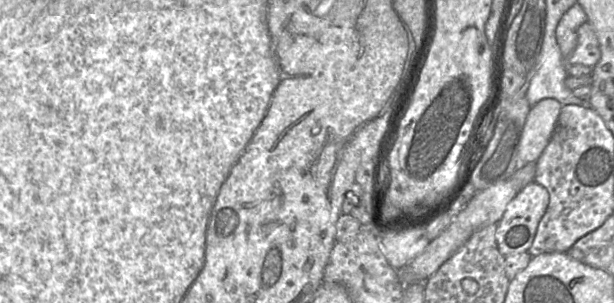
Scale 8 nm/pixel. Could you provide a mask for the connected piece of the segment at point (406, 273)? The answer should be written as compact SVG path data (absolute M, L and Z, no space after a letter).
M530 162L517 169L510 179L500 181L485 190L476 192L441 235L432 240L422 253L409 264L399 269L399 278L403 285L408 286L415 282L425 282L466 243L473 233L488 225L498 224L510 201L530 182L534 182L535 173L536 163Z

